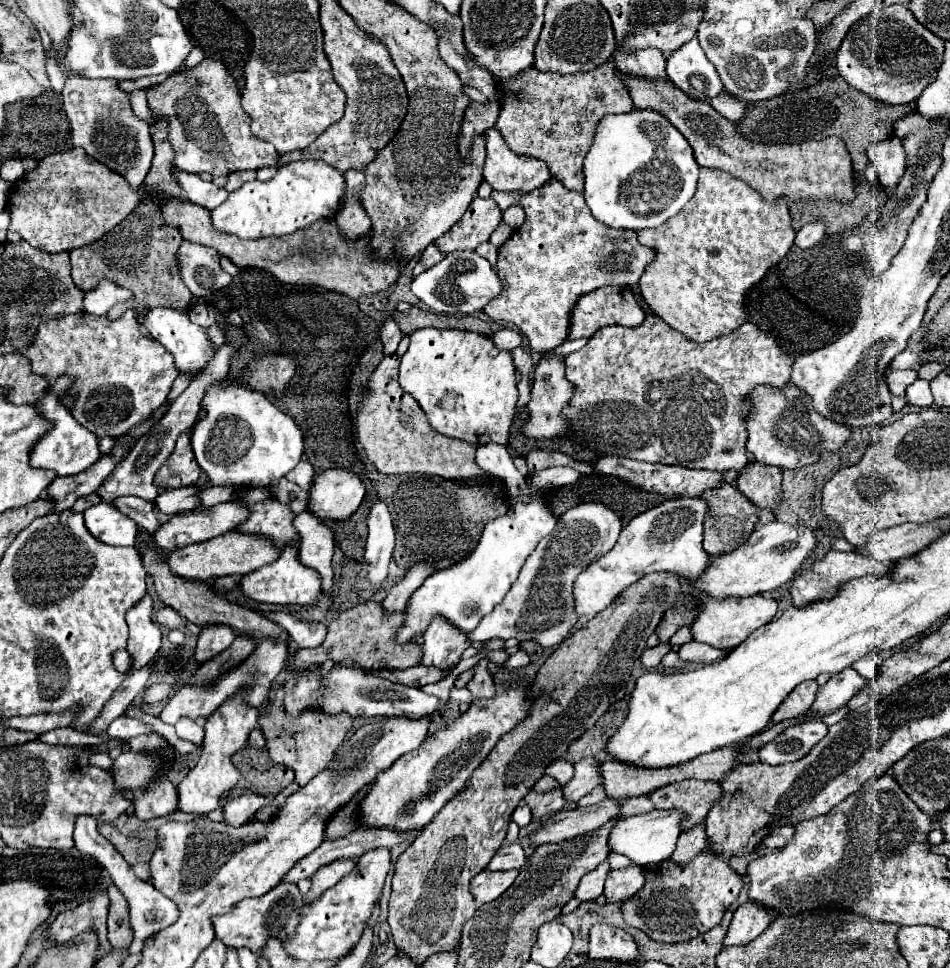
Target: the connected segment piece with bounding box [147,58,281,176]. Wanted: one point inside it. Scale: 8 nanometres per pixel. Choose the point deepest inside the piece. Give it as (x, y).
(210, 132)

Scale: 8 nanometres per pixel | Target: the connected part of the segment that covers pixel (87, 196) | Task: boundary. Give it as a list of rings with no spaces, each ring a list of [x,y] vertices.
[[[71,148],[41,158],[33,172],[13,182],[7,200],[7,210],[11,214],[9,230],[21,234],[23,240],[39,250],[69,252],[99,240],[143,198],[143,186],[131,190],[123,176],[111,172],[81,148]]]

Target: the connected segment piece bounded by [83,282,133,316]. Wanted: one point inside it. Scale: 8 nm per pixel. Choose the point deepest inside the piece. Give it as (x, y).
(98, 301)

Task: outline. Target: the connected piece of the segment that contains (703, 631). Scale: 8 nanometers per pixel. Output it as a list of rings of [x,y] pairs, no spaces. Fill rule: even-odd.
[[[753,596],[753,598],[741,598],[741,600],[709,600],[705,598],[703,612],[695,618],[695,624],[691,626],[691,634],[695,642],[709,644],[713,648],[737,648],[751,632],[757,628],[769,624],[777,614],[777,600],[765,598],[765,596]]]

